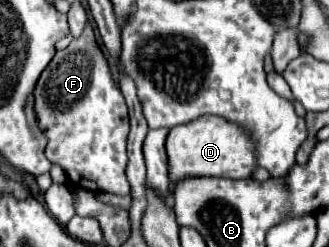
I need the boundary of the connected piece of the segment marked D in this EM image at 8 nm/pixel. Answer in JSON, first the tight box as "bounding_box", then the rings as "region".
{"bounding_box":[165,116,257,190],"region":[[[199,116],[193,122],[173,126],[165,148],[169,158],[169,190],[175,190],[175,184],[185,178],[249,178],[257,166],[253,138],[221,116]]]}

